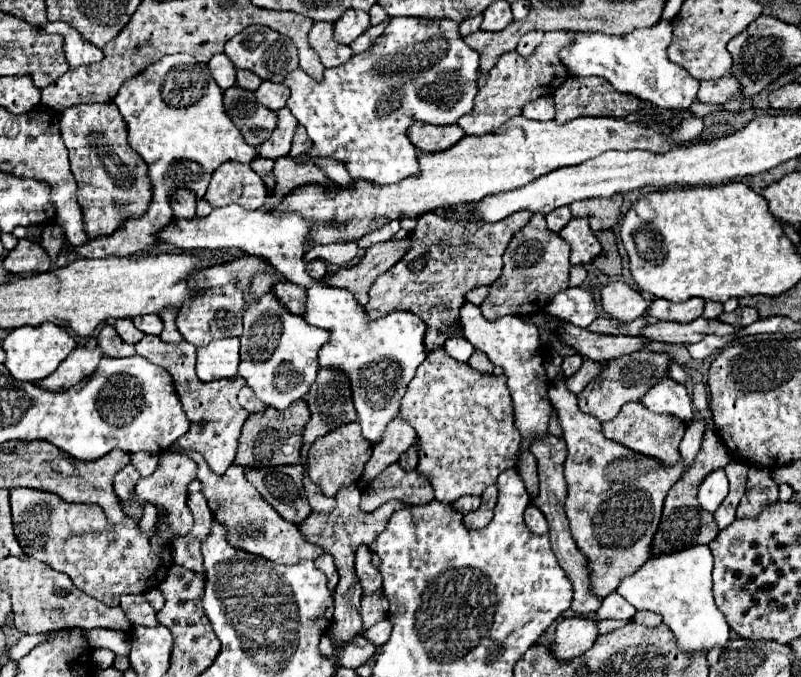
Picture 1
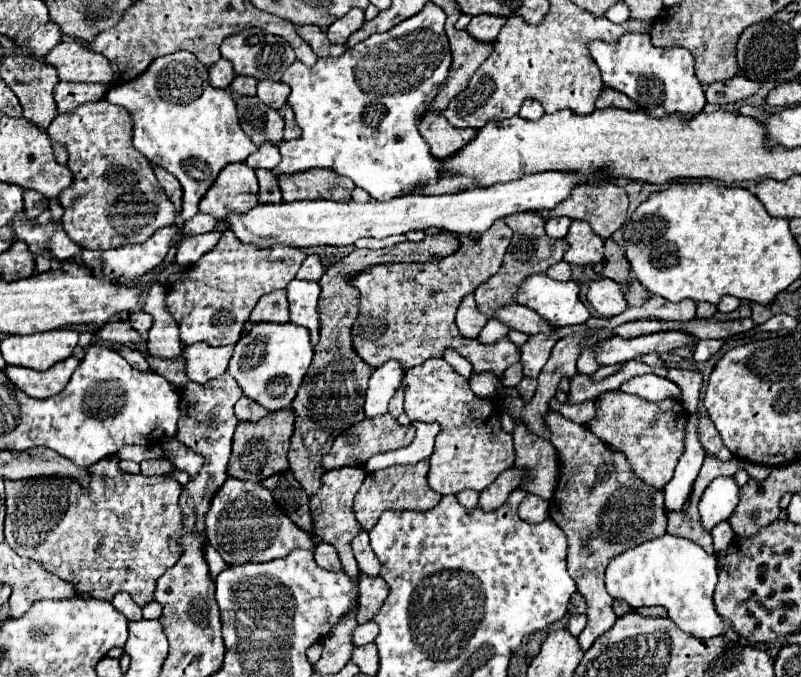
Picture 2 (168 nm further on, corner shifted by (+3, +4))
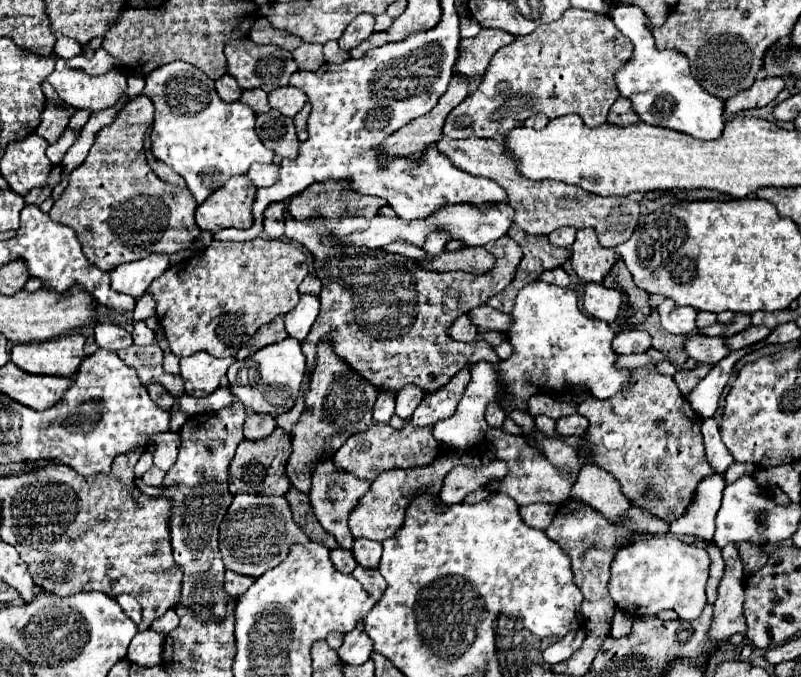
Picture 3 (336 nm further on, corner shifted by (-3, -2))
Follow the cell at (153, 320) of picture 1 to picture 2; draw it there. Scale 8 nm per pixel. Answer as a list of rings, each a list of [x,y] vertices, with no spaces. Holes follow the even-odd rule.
[[[140,310],[140,312],[130,314],[128,322],[130,322],[130,326],[132,326],[136,332],[146,334],[146,332],[150,330],[150,322],[152,322],[152,318],[150,318],[150,314],[146,314],[146,312],[142,312],[142,310]]]

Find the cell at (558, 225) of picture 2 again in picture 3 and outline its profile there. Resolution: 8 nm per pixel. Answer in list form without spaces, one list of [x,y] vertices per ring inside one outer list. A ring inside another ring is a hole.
[[[564,226],[564,228],[558,228],[552,234],[548,234],[548,238],[554,246],[564,246],[564,248],[570,248],[570,244],[574,242],[574,236],[576,236],[576,228],[572,228],[572,226]]]

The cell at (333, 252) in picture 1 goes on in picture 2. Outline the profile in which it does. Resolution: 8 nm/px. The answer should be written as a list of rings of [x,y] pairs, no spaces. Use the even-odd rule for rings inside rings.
[[[222,230],[218,244],[204,254],[198,262],[190,264],[182,278],[176,280],[166,292],[166,308],[174,316],[180,340],[184,346],[194,342],[206,342],[210,346],[236,344],[240,330],[254,310],[256,302],[274,290],[284,290],[290,280],[294,280],[302,260],[304,250],[292,246],[270,246],[258,248],[254,244],[244,244],[232,234],[232,230]]]

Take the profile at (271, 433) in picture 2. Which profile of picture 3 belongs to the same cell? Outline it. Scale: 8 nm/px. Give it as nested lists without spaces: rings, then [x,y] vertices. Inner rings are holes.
[[[276,428],[264,440],[242,440],[238,444],[236,456],[230,462],[230,492],[232,494],[264,494],[264,496],[284,496],[290,488],[290,480],[286,476],[286,460],[292,452],[290,434]]]

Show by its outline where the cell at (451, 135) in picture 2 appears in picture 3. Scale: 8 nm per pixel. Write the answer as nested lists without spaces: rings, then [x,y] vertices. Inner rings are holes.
[[[442,136],[442,140],[436,142],[436,148],[446,154],[452,164],[472,176],[484,176],[494,182],[498,182],[506,192],[512,208],[516,210],[514,222],[526,230],[528,234],[550,234],[556,228],[562,226],[574,226],[574,228],[594,228],[598,234],[598,240],[604,248],[614,248],[622,242],[626,242],[636,224],[640,214],[640,204],[632,198],[612,198],[612,196],[596,196],[592,192],[584,192],[584,188],[576,188],[572,184],[560,184],[554,180],[542,180],[532,182],[524,180],[518,170],[512,156],[504,152],[502,142],[498,140],[480,140],[480,138],[466,138],[466,140],[452,140],[448,136]]]

